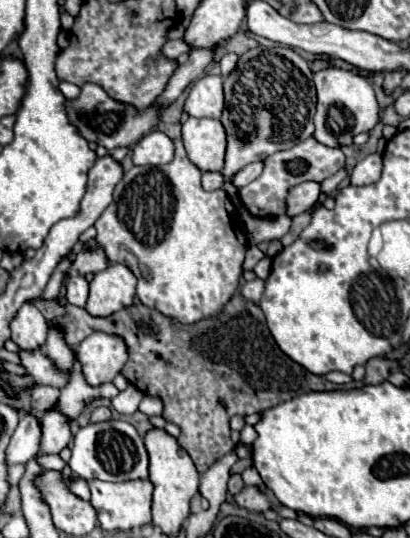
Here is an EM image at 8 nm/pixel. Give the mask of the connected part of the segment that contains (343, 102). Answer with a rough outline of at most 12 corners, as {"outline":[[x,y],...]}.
{"outline":[[351,70],[313,74],[313,138],[349,146],[371,130],[379,106],[371,82]]}

